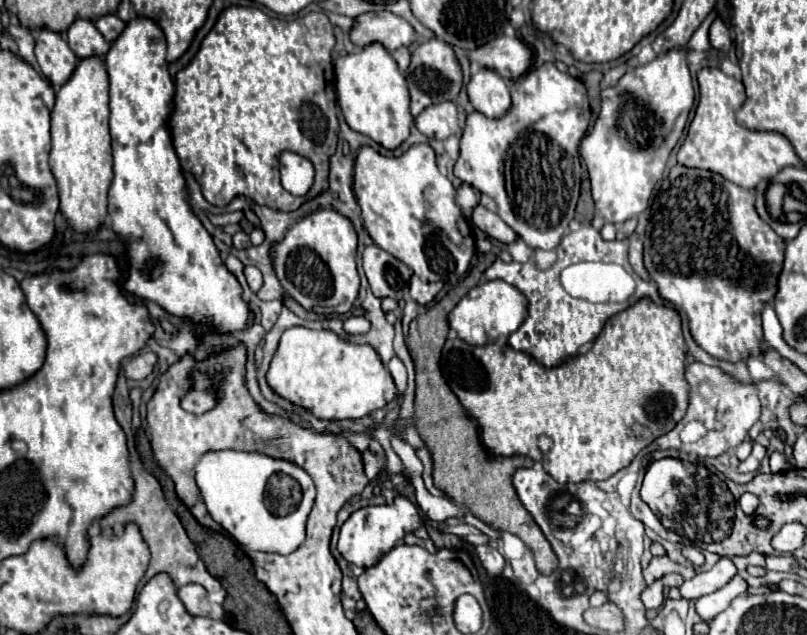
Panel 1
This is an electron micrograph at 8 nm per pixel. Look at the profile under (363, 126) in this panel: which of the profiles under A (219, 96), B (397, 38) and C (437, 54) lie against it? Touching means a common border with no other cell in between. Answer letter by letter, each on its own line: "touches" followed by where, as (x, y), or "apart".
A: touches (334, 82)
B: touches (376, 42)
C: touches (408, 93)

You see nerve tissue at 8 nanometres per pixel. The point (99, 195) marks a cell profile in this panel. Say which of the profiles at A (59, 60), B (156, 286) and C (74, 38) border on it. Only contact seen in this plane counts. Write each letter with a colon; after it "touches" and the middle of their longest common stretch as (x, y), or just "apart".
A: touches (70, 75)
B: touches (110, 136)
C: touches (91, 55)

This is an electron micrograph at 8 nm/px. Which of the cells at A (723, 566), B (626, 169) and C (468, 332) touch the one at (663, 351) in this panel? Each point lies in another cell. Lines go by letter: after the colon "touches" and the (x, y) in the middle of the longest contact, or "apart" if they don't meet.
A: apart
B: apart
C: touches (479, 345)

